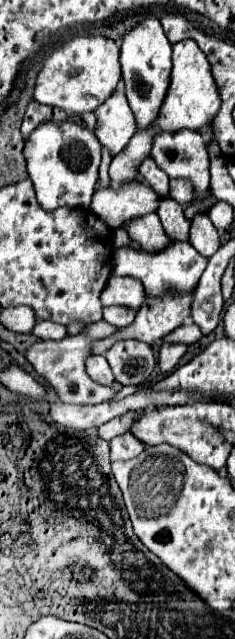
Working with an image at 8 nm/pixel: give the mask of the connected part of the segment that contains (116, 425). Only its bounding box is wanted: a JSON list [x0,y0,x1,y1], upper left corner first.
[97,411,137,441]

